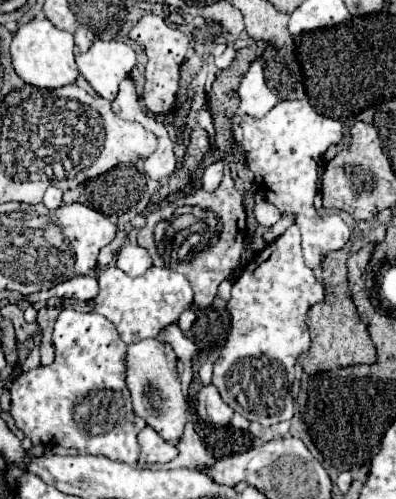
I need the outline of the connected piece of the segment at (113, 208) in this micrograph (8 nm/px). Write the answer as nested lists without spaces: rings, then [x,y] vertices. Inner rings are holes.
[[[119,165],[81,185],[81,201],[103,215],[123,215],[145,193],[147,177],[135,165]]]

